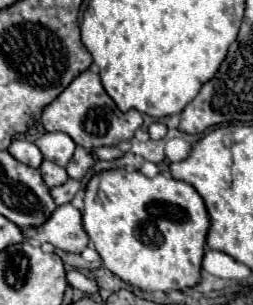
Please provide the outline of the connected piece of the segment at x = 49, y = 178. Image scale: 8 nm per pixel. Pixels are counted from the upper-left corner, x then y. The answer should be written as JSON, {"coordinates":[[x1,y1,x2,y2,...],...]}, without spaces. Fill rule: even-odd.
{"coordinates":[[43,160,41,168,39,168,41,176,43,176,43,182,51,188,51,186,61,186,69,176,65,172,65,168,57,166,55,162,49,162,49,160]]}

